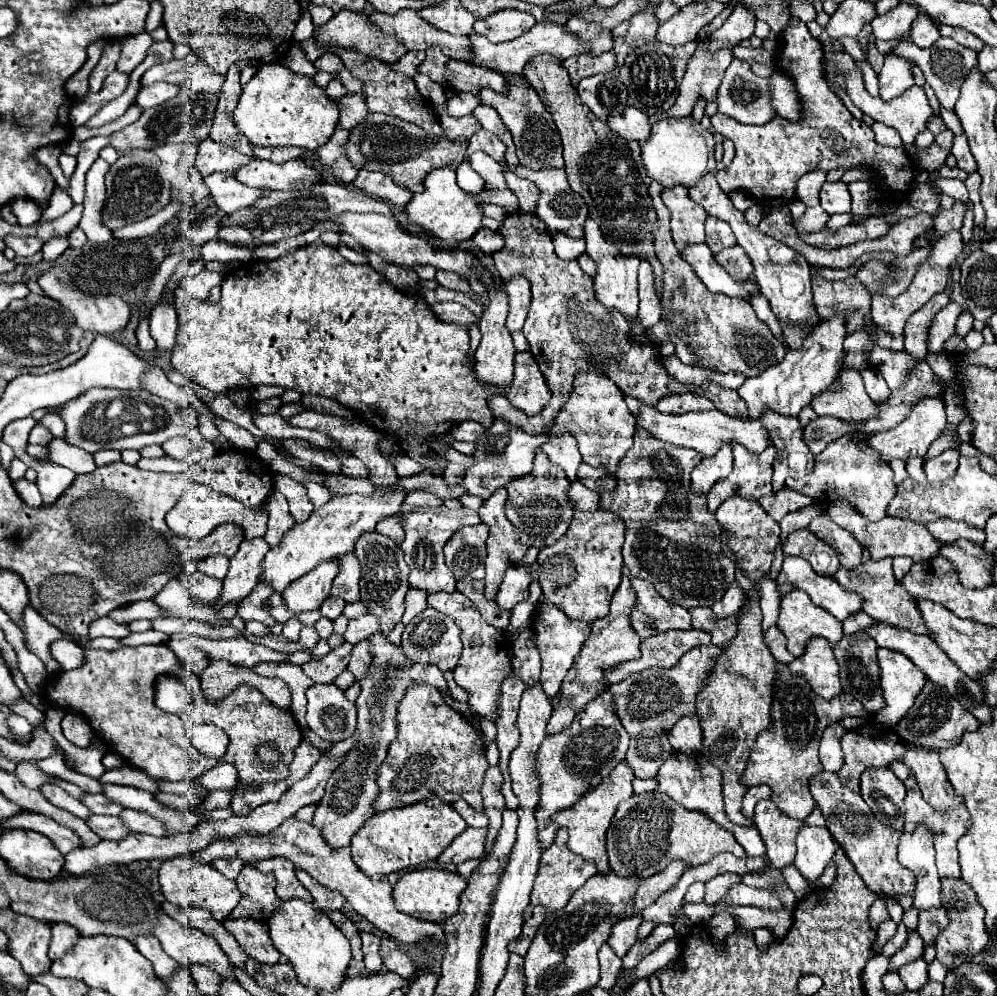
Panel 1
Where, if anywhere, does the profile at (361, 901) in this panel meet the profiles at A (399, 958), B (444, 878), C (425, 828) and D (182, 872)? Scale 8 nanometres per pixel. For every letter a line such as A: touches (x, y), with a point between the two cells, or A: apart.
A: touches (390, 936)
B: touches (408, 913)
C: touches (360, 868)
D: touches (200, 861)

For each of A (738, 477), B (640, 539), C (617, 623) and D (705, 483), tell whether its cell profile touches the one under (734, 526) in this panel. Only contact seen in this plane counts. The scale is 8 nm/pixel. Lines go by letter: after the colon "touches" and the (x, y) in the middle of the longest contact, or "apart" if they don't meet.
A: touches (734, 495)
B: touches (718, 521)
C: apart
D: apart

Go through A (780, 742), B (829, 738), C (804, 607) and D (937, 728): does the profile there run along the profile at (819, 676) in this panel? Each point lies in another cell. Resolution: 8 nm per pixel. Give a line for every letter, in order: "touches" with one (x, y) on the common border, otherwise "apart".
A: touches (807, 683)
B: apart
C: touches (812, 637)
D: apart

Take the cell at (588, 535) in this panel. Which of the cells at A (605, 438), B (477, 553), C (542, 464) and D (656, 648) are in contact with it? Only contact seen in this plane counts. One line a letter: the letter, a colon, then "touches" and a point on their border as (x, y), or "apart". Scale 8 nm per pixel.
A: apart
B: apart
C: touches (562, 535)
D: apart

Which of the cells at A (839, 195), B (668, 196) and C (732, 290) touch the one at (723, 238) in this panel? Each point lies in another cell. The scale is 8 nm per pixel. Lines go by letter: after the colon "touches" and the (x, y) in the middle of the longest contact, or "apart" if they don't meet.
A: apart
B: touches (704, 229)
C: touches (709, 248)

